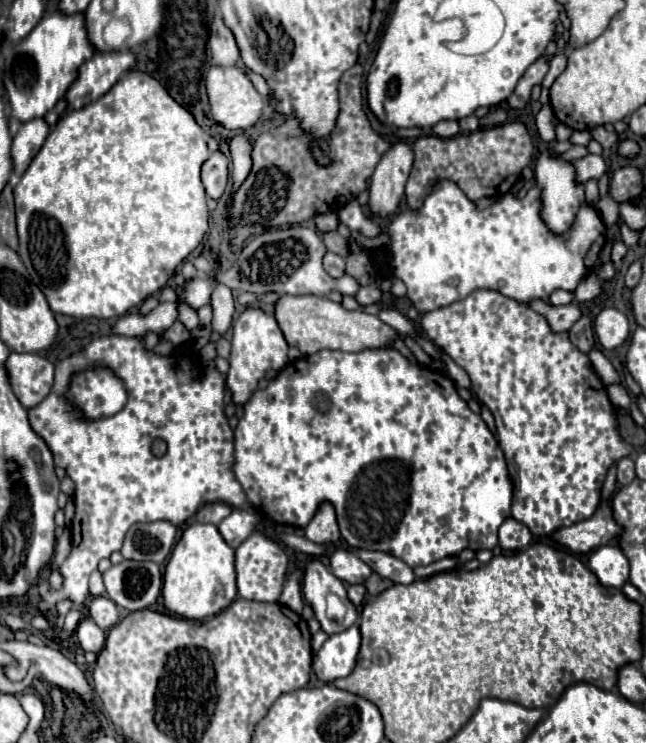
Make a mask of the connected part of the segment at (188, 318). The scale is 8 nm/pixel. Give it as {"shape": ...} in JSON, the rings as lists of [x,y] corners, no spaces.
{"shape":[[[181,303],[181,307],[179,307],[179,321],[181,321],[189,331],[193,331],[193,329],[199,325],[197,311],[193,311],[193,309],[189,309],[187,305]]]}

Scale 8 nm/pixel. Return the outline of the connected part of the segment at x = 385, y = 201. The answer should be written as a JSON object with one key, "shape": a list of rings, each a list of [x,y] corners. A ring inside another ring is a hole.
{"shape":[[[397,139],[383,153],[369,185],[369,207],[373,213],[385,217],[397,211],[413,167],[413,157],[413,147],[403,139]]]}

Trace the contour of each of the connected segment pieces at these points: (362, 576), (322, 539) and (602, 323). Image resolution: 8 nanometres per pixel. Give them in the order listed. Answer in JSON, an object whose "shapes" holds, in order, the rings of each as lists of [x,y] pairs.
{"shapes":[[[[337,549],[331,555],[331,573],[337,575],[341,581],[345,581],[347,585],[357,585],[357,583],[365,583],[371,577],[371,567],[367,563],[363,563],[353,551],[349,549]]],[[[323,503],[319,507],[317,515],[311,519],[311,523],[305,529],[305,537],[317,545],[331,545],[341,539],[335,521],[335,511],[329,503]]],[[[603,309],[595,317],[595,333],[605,349],[615,349],[629,337],[629,321],[617,309]]]]}

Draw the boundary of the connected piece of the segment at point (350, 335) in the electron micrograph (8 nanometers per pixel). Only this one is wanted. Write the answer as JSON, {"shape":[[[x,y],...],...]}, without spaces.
{"shape":[[[281,295],[275,305],[275,319],[289,345],[297,347],[303,355],[317,353],[321,349],[339,349],[339,351],[363,351],[363,349],[381,349],[391,347],[395,339],[401,339],[399,333],[363,311],[347,311],[341,303],[333,303],[327,297],[315,295]]]}

